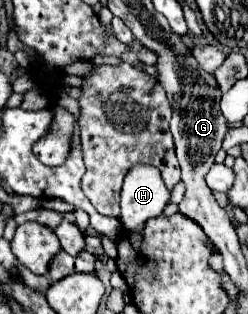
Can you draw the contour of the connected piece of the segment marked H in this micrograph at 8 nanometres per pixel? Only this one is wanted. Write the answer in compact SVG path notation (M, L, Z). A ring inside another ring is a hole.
M134 165L122 185L120 221L126 231L140 231L146 219L162 215L172 191L164 185L154 165Z

